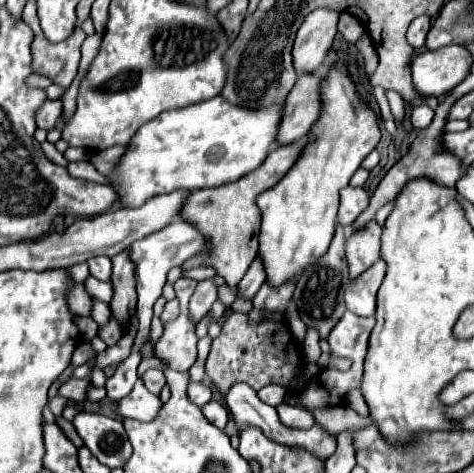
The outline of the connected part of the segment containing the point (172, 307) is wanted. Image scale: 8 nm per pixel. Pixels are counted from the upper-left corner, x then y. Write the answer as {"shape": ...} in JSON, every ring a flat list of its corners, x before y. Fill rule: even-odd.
{"shape":[[172,299,172,301,168,301,168,303,166,303,166,307,164,307,164,311,162,311,160,319,162,319,162,323,166,323,166,321,170,321,170,319,178,317,178,313,180,313,178,299]]}

